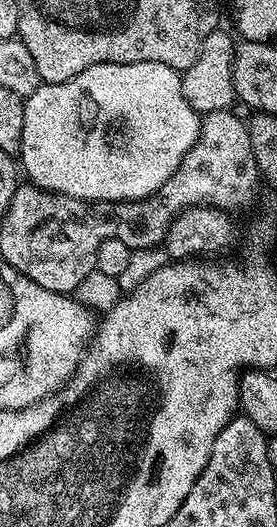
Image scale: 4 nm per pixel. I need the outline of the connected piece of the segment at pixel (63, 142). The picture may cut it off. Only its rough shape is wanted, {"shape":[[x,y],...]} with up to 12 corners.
{"shape":[[101,63],[25,96],[20,167],[147,199],[202,130],[182,76]]}

